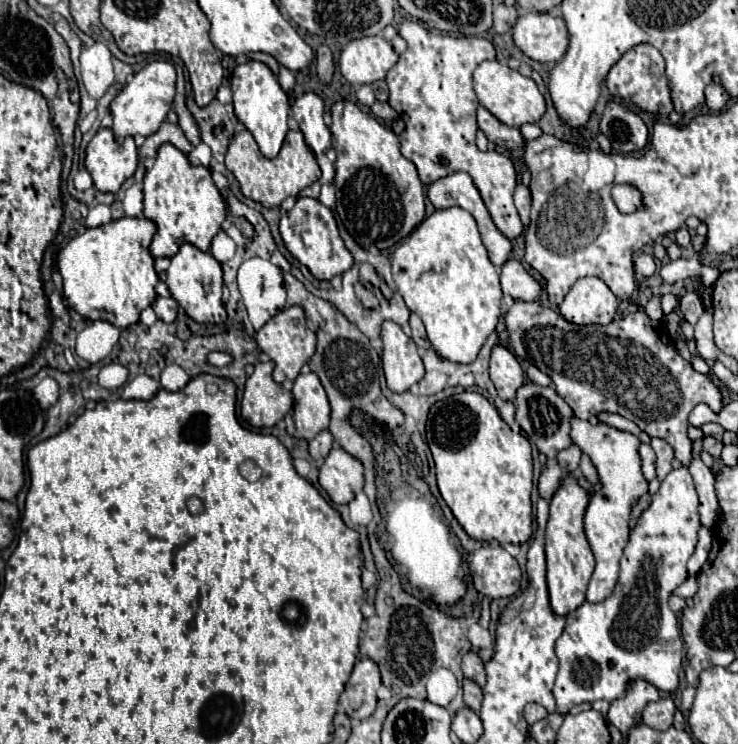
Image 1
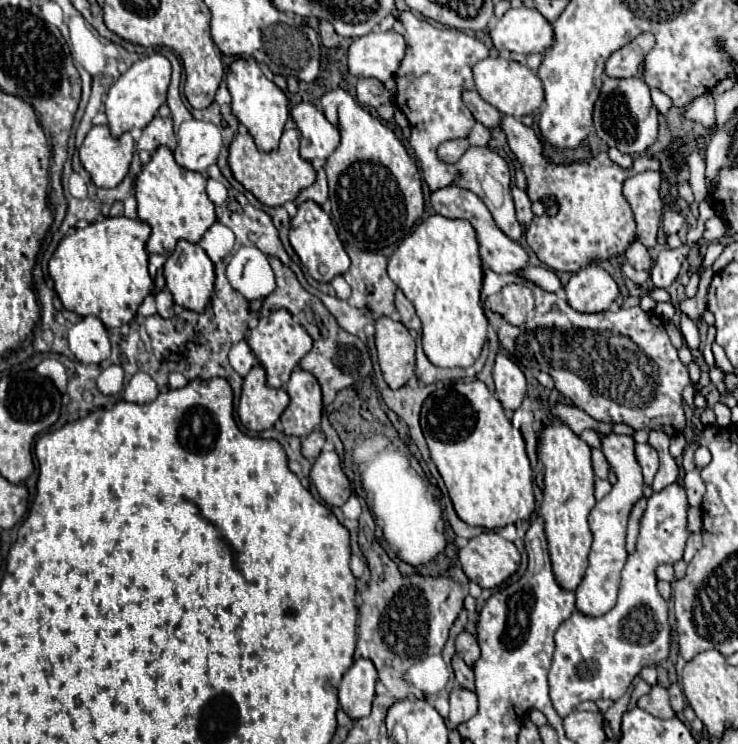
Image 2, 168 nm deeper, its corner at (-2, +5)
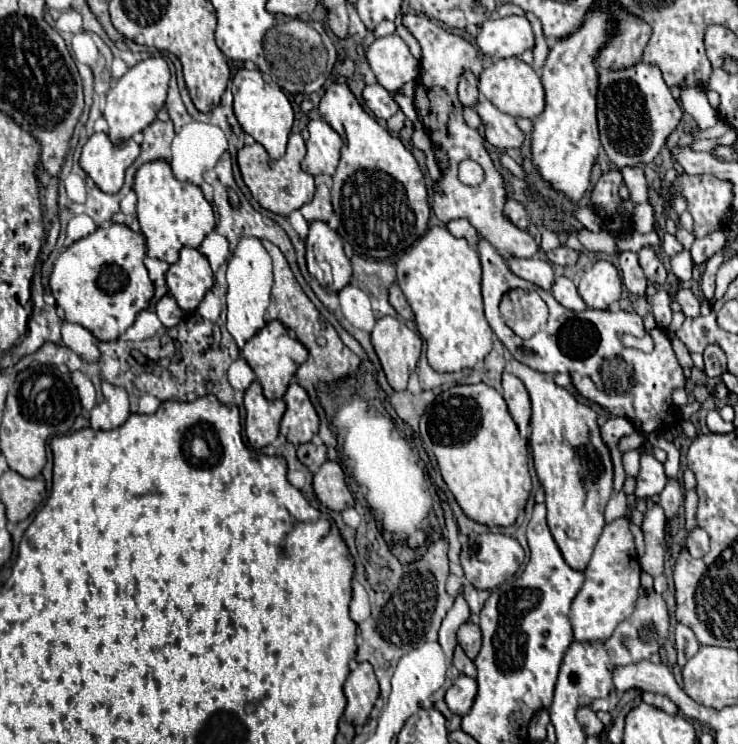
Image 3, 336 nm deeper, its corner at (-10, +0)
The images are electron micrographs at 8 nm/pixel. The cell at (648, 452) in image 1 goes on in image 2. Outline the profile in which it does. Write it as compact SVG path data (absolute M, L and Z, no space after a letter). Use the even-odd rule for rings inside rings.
M637 444L635 454L637 454L637 462L641 464L641 470L643 470L643 480L647 486L651 486L653 476L659 468L659 454L651 444Z

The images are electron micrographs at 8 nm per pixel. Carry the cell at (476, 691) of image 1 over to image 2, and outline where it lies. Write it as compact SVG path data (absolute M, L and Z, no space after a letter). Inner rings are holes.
M455 656L451 664L453 664L453 672L455 672L457 684L459 684L461 688L473 692L473 690L475 690L475 676L473 676L473 670L471 670L459 656Z

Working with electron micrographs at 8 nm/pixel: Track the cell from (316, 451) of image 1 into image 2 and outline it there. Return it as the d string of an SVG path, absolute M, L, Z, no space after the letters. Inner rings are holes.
M315 428L309 436L301 440L301 452L309 462L315 462L315 458L323 450L323 444L325 444L325 434L321 432L321 428Z

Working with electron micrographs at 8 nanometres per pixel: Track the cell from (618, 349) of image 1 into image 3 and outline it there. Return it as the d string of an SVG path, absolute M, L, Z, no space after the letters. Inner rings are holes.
M479 239L477 251L483 265L483 301L485 301L487 321L491 329L495 331L495 335L499 337L499 341L509 349L509 353L517 361L541 373L569 371L569 375L573 377L573 385L583 397L599 403L603 409L607 409L609 413L617 417L631 419L633 425L641 433L659 431L659 425L669 425L675 419L671 391L685 385L685 375L681 371L681 365L675 359L671 341L665 337L661 329L655 327L651 331L651 337L655 341L655 349L651 353L625 349L621 345L623 333L629 333L635 337L645 335L643 319L637 313L629 313L629 311L611 313L611 311L595 311L595 309L575 313L571 309L565 309L561 303L557 303L551 293L537 289L537 293L543 295L543 301L549 307L549 321L547 321L547 327L539 331L535 337L521 339L519 335L513 333L511 327L507 327L501 315L499 319L493 315L493 301L499 301L501 299L499 295L503 295L505 291L517 285L525 285L525 281L513 275L511 271L503 269L507 265L503 265L501 257L495 257L499 253L485 239Z

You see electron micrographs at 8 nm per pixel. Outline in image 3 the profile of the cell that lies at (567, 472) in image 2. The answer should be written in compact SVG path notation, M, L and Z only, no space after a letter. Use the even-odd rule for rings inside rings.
M515 359L509 361L509 367L511 373L523 381L533 403L529 445L533 467L545 489L551 535L565 561L577 571L585 571L605 525L605 505L613 493L613 463L609 449L601 439L597 413L589 405L577 401L567 389L559 387L553 377L547 377Z

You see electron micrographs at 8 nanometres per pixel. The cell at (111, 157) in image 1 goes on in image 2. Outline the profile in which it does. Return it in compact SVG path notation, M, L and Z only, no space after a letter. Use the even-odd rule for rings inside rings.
M93 126L79 150L83 168L99 188L115 188L127 176L135 140L131 132L113 138L109 126Z

